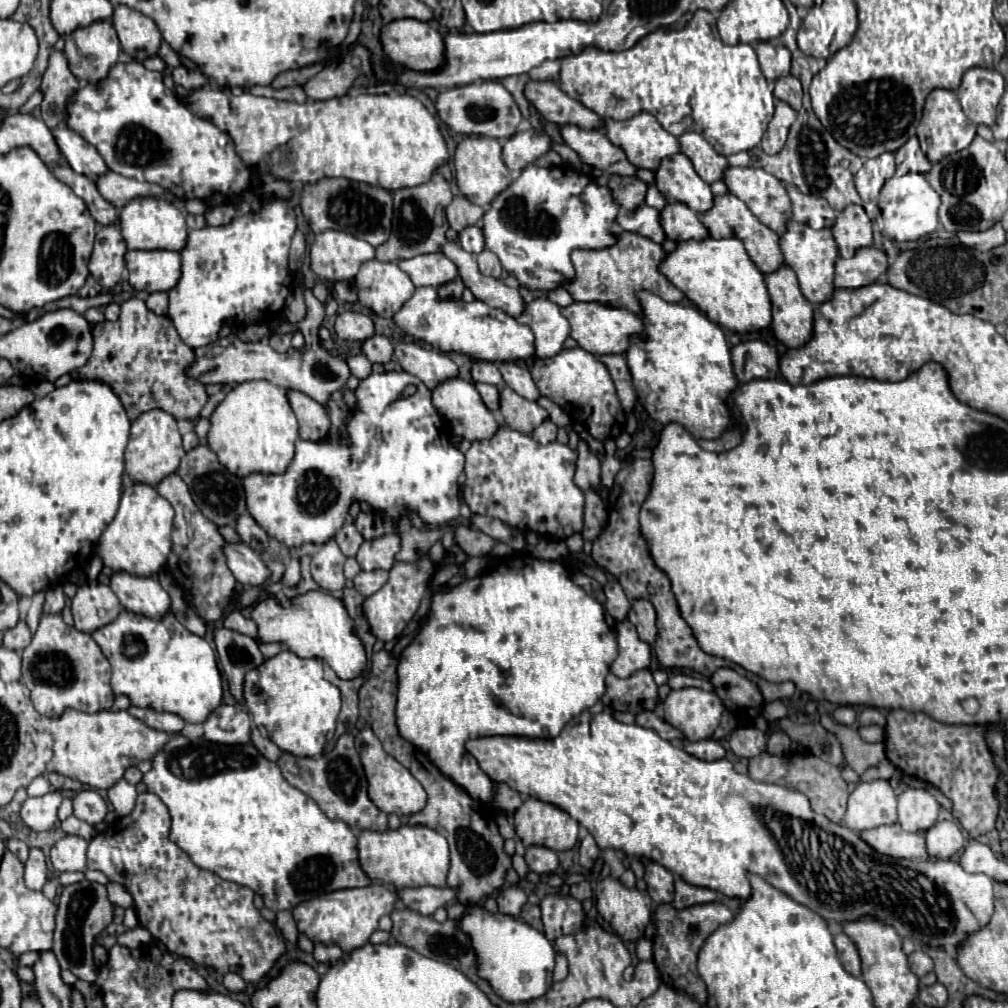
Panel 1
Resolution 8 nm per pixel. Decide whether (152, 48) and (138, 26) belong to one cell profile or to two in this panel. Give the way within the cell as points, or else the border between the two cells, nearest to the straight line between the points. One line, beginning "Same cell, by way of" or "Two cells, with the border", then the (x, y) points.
Same cell, by way of (151, 34)

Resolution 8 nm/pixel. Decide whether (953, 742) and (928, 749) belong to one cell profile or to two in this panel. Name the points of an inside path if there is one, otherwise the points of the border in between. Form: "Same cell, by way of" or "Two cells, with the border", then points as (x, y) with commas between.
Same cell, by way of (942, 737), (936, 751)

